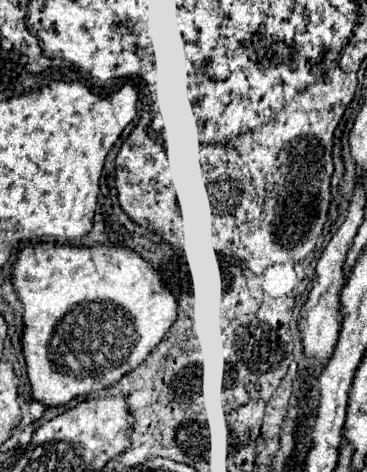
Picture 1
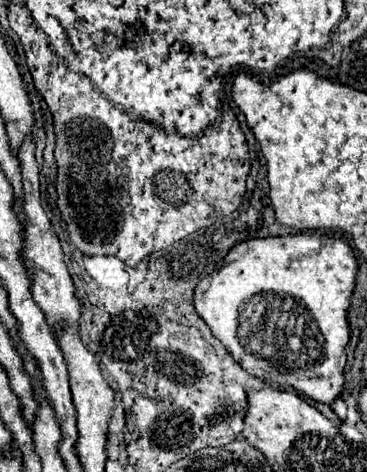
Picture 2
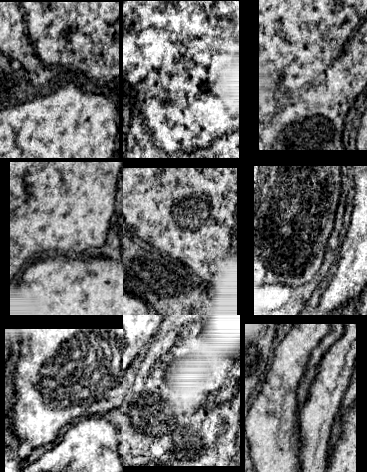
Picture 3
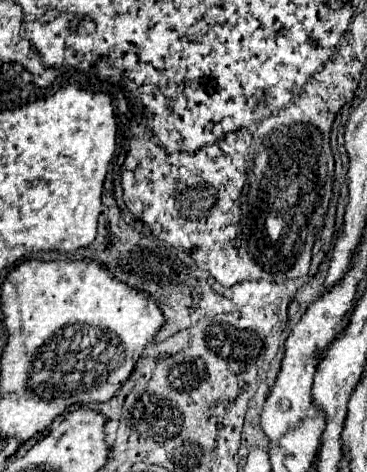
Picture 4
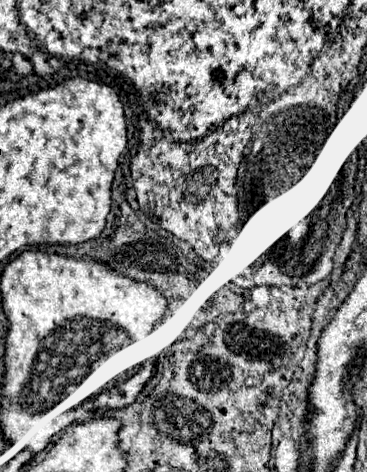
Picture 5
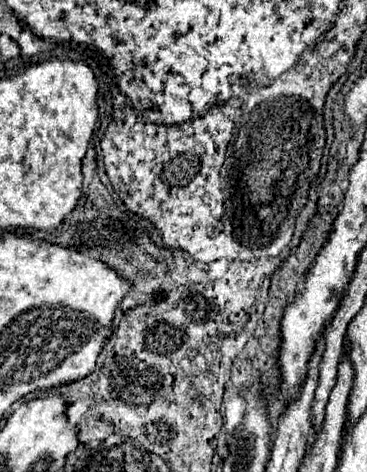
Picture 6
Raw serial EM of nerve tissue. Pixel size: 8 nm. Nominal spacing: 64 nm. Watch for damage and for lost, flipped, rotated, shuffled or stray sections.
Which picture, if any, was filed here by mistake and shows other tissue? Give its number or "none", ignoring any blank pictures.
none

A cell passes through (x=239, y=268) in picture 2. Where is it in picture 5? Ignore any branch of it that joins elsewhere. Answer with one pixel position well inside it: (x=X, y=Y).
(x=78, y=328)

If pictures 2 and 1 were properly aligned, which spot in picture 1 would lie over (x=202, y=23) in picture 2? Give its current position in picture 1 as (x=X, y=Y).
(x=193, y=33)

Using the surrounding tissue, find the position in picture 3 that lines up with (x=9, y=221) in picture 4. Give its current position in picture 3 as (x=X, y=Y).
(x=19, y=225)

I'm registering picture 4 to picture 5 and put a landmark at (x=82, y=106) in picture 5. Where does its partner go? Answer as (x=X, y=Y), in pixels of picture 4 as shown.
(x=73, y=114)

